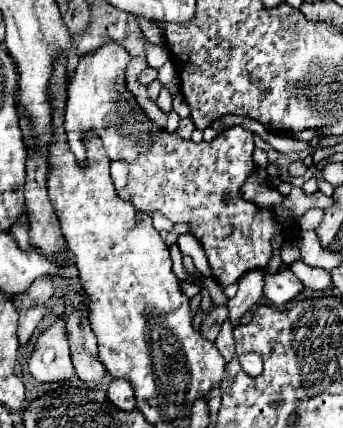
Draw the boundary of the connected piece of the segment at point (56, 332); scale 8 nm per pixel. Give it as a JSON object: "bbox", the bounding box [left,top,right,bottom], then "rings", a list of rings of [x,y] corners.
{"bbox":[29,316,75,382],"rings":[[[63,316],[57,318],[49,328],[45,328],[37,340],[35,350],[29,358],[29,372],[39,382],[63,382],[75,376],[75,366],[71,360],[71,348],[67,338],[67,326],[63,326]]]}

